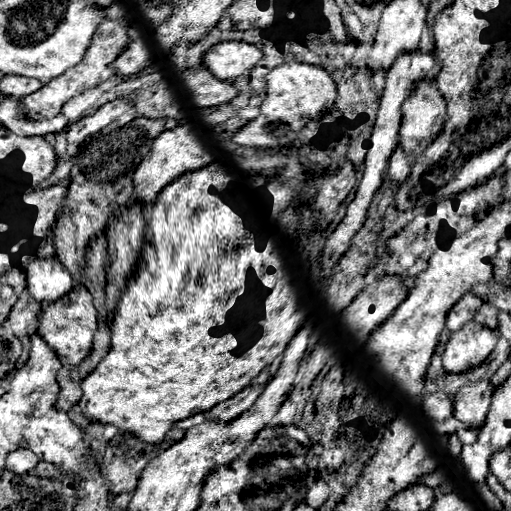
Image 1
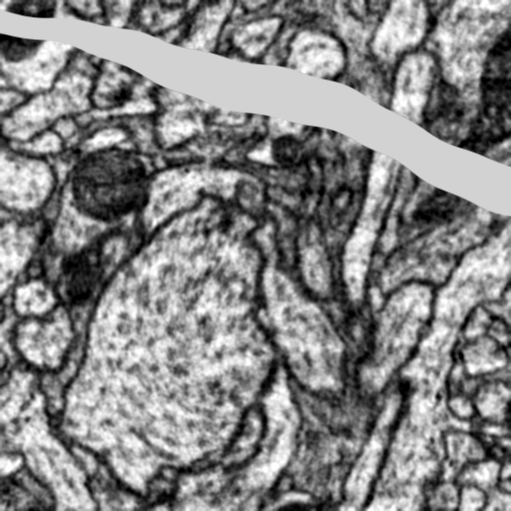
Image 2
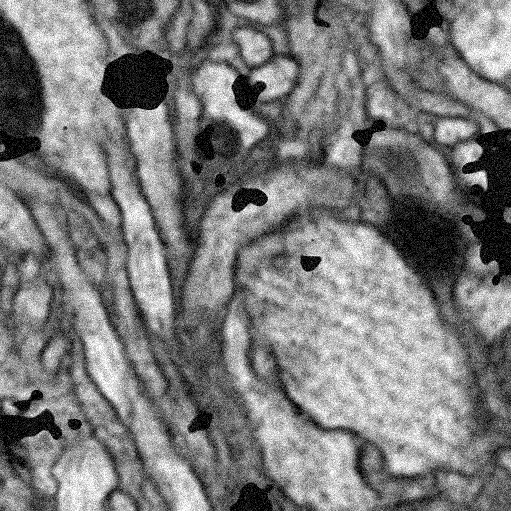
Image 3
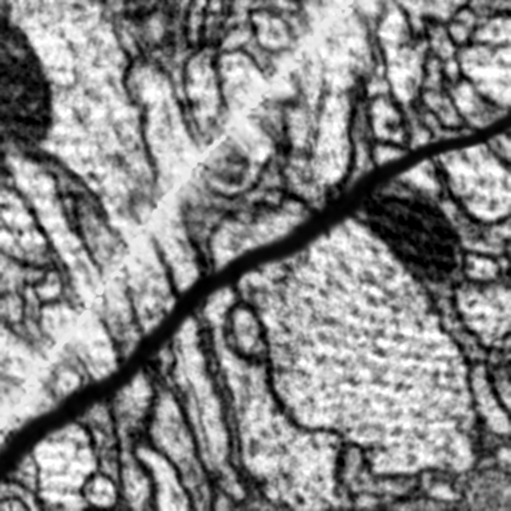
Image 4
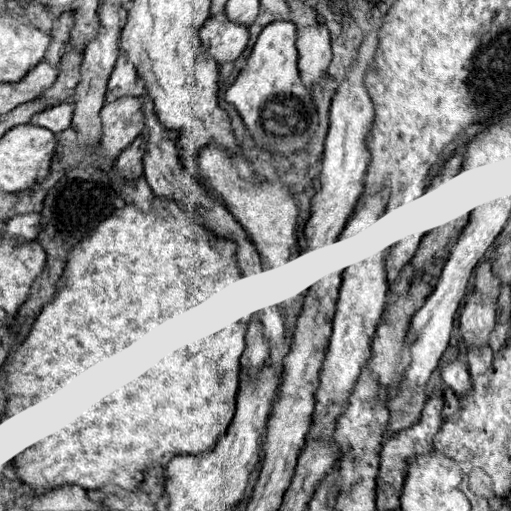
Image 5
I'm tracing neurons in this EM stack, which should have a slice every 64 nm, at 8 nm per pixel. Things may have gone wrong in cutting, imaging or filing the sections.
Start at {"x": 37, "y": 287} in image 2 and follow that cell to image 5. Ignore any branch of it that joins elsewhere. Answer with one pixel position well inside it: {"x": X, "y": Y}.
{"x": 24, "y": 225}

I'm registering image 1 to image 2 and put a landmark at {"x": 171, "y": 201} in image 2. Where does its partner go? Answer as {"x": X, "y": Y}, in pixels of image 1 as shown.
{"x": 174, "y": 158}

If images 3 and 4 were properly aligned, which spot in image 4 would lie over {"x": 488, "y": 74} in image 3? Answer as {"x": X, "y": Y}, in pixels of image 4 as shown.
{"x": 493, "y": 97}

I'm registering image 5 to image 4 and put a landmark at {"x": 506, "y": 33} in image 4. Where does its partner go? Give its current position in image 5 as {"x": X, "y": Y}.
{"x": 4, "y": 15}

